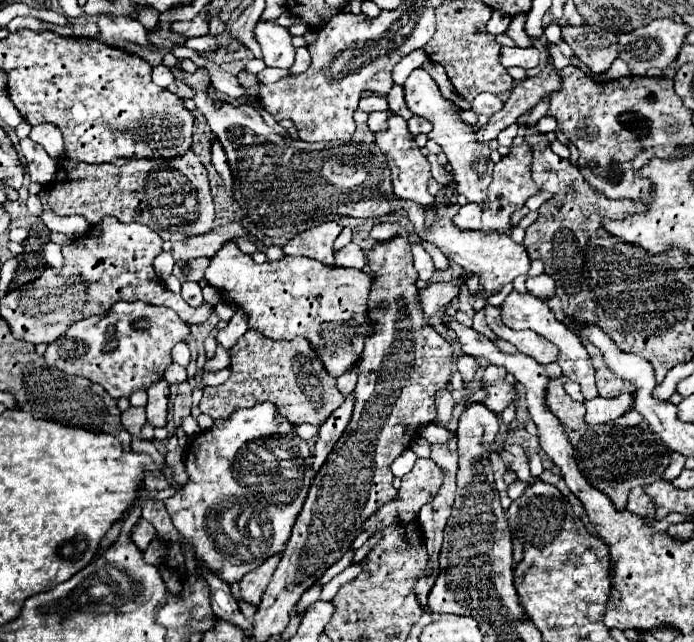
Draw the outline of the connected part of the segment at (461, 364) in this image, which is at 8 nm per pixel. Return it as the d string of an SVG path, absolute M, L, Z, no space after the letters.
M459 357L457 369L463 375L463 383L471 383L475 377L475 371L477 371L477 361L473 357Z

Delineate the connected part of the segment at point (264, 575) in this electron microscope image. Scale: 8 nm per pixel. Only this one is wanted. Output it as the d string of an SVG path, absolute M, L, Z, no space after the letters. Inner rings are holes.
M273 555L271 559L267 559L263 563L263 567L257 567L255 571L243 575L243 579L239 581L239 585L241 585L241 599L243 601L249 601L255 607L261 603L263 591L267 589L269 579L271 579L277 563L279 563L279 555Z

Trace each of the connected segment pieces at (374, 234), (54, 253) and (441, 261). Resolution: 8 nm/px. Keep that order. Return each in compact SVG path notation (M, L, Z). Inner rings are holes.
M396 222L375 223L375 227L371 229L369 237L375 241L389 241L389 239L396 236L398 231L398 224Z
M45 243L43 245L43 257L51 267L61 267L63 263L63 255L61 255L61 247L55 243Z
M422 241L422 246L432 257L436 269L444 270L449 266L448 259L435 245L428 243L427 241Z

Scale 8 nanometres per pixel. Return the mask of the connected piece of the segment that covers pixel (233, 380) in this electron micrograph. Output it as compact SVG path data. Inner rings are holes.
M249 329L231 349L231 377L223 385L205 387L199 409L213 419L227 419L237 409L249 409L269 399L293 425L309 423L321 427L331 411L343 403L343 395L335 383L337 381L323 371L323 365L315 359L305 339L271 341L263 339L255 329ZM261 379L269 379L269 387Z

